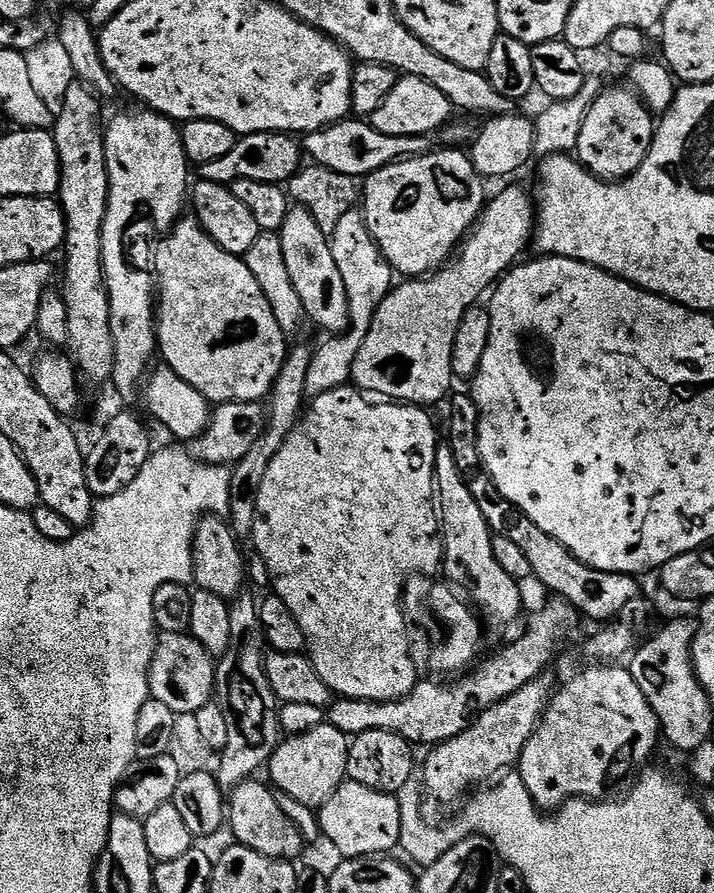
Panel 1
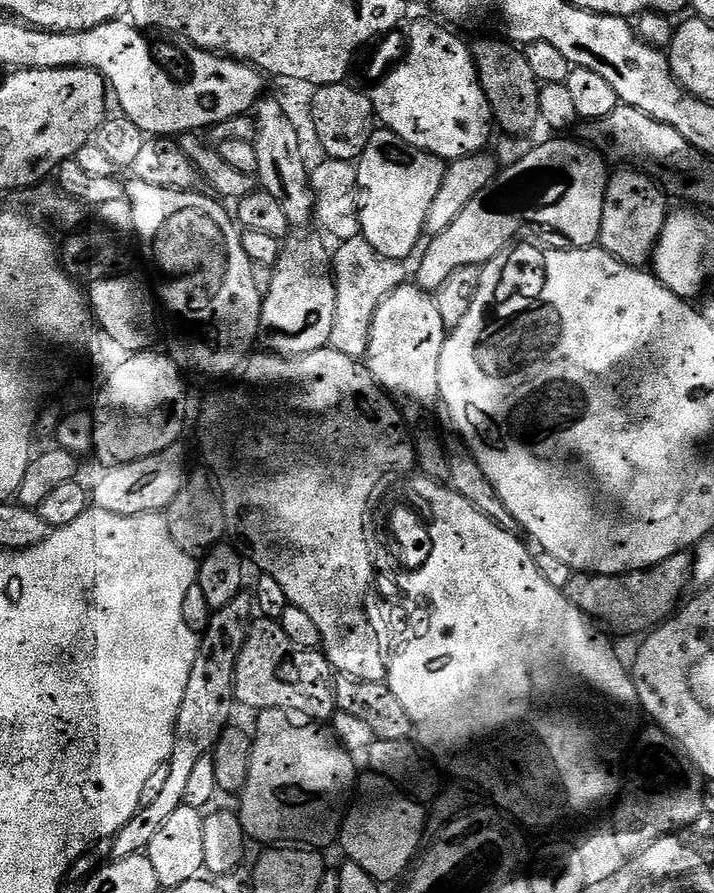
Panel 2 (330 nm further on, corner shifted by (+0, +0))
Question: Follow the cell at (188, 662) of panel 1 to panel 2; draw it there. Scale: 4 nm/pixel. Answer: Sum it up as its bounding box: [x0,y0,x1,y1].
[232,618,337,722]

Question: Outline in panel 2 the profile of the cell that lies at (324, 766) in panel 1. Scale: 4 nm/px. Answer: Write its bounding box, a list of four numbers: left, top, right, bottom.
[238,708,357,842]

